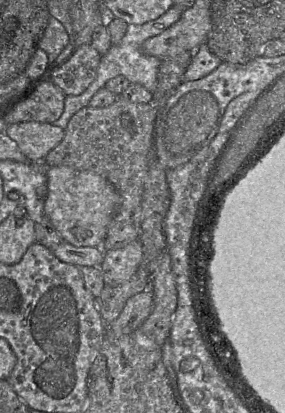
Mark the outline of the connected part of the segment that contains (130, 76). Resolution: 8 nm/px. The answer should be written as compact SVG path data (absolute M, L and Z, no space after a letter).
M173 5L163 15L155 20L140 25L128 24L127 31L121 42L117 45L112 45L109 51L102 56L96 77L92 84L80 95L66 96L64 100L63 113L61 117L52 124L65 130L71 117L79 110L87 107L92 97L98 90L105 86L107 81L119 75L127 78L131 84L140 84L150 92L154 93L157 88L158 71L162 60L160 58L144 54L142 52L142 44L147 39L160 35L176 23L181 17L183 11L183 7Z

